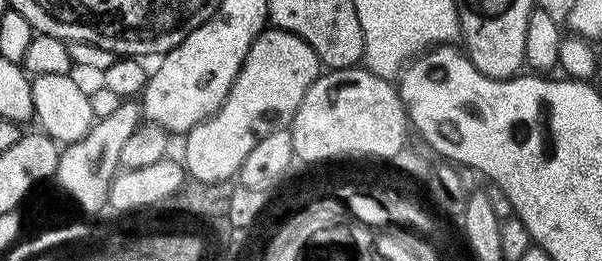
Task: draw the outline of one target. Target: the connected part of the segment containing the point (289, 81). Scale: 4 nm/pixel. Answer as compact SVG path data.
M276 28L262 30L251 44L225 103L208 121L201 122L186 133L183 140L186 173L205 184L219 184L229 178L234 179L247 153L263 136L292 123L303 96L307 96L311 84L322 70L311 44L302 38Z

